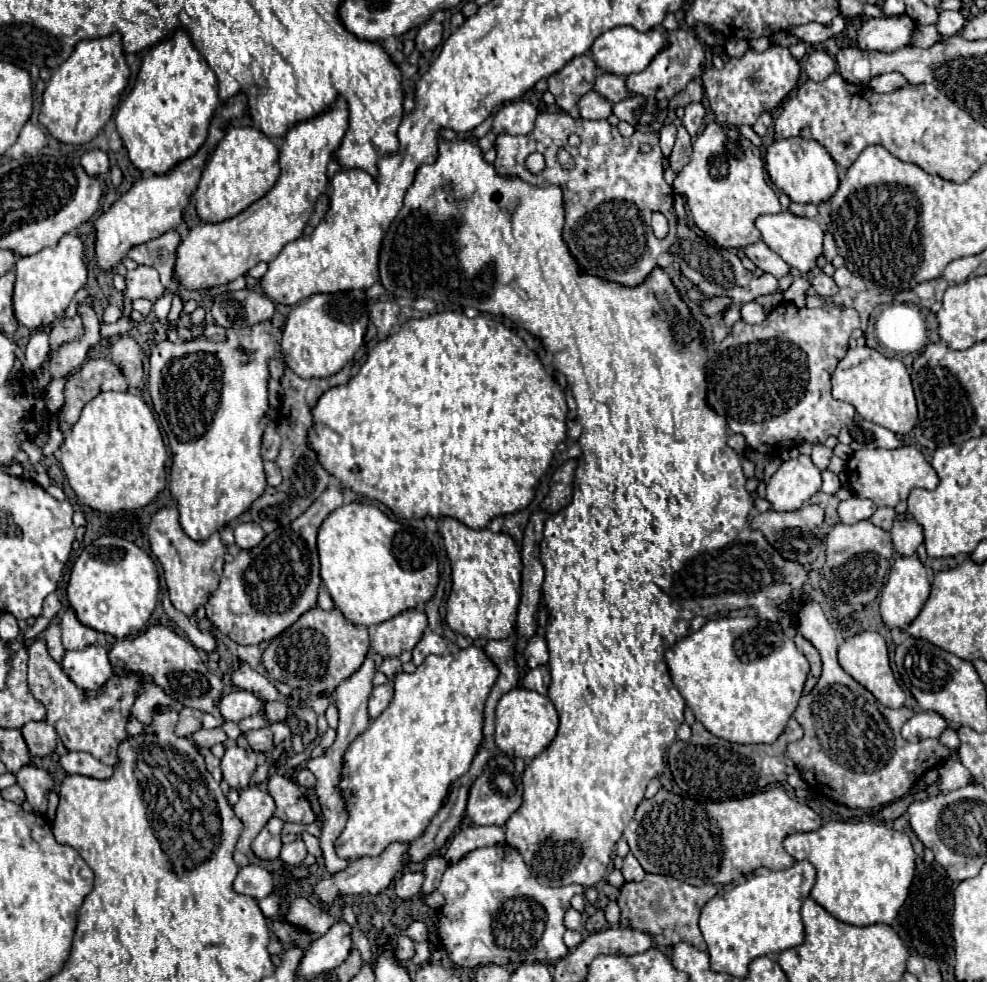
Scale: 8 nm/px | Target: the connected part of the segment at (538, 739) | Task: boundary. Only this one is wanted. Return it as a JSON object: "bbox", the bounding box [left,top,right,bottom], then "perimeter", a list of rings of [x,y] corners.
{"bbox":[494,686,558,758],"perimeter":[[[524,686],[506,692],[496,706],[496,730],[494,742],[502,752],[512,752],[518,758],[534,758],[552,742],[558,730],[558,714],[548,696],[532,692]]]}

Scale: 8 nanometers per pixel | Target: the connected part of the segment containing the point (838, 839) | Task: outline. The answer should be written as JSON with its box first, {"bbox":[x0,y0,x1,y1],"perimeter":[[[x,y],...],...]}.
{"bbox":[784,821,914,926],"perimeter":[[[874,821],[828,822],[812,832],[790,834],[784,840],[786,852],[794,860],[808,860],[816,868],[816,884],[810,892],[810,898],[826,908],[834,918],[852,926],[870,926],[870,924],[890,924],[900,906],[908,896],[908,888],[914,878],[914,860],[910,838],[904,832],[892,830],[886,824]]]}

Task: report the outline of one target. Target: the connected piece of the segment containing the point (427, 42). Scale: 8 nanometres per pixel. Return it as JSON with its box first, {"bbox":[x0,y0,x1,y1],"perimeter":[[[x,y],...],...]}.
{"bbox":[414,20,442,52],"perimeter":[[[428,20],[426,24],[420,26],[414,42],[416,42],[416,50],[420,50],[420,52],[436,48],[442,42],[442,24]]]}

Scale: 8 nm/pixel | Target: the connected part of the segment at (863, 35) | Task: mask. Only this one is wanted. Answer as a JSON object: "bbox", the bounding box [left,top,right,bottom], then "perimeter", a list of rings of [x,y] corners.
{"bbox":[858,14,916,52],"perimeter":[[[908,14],[868,18],[858,30],[858,46],[870,52],[896,52],[910,44],[914,28],[916,24]]]}

